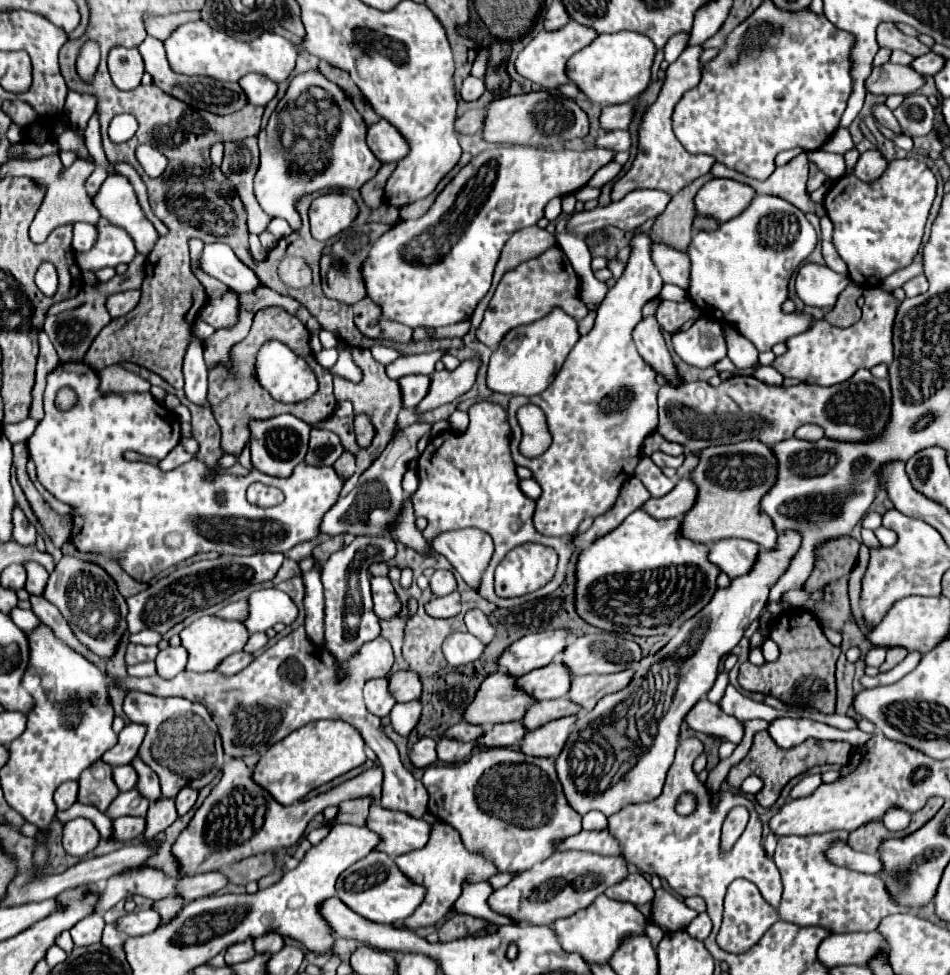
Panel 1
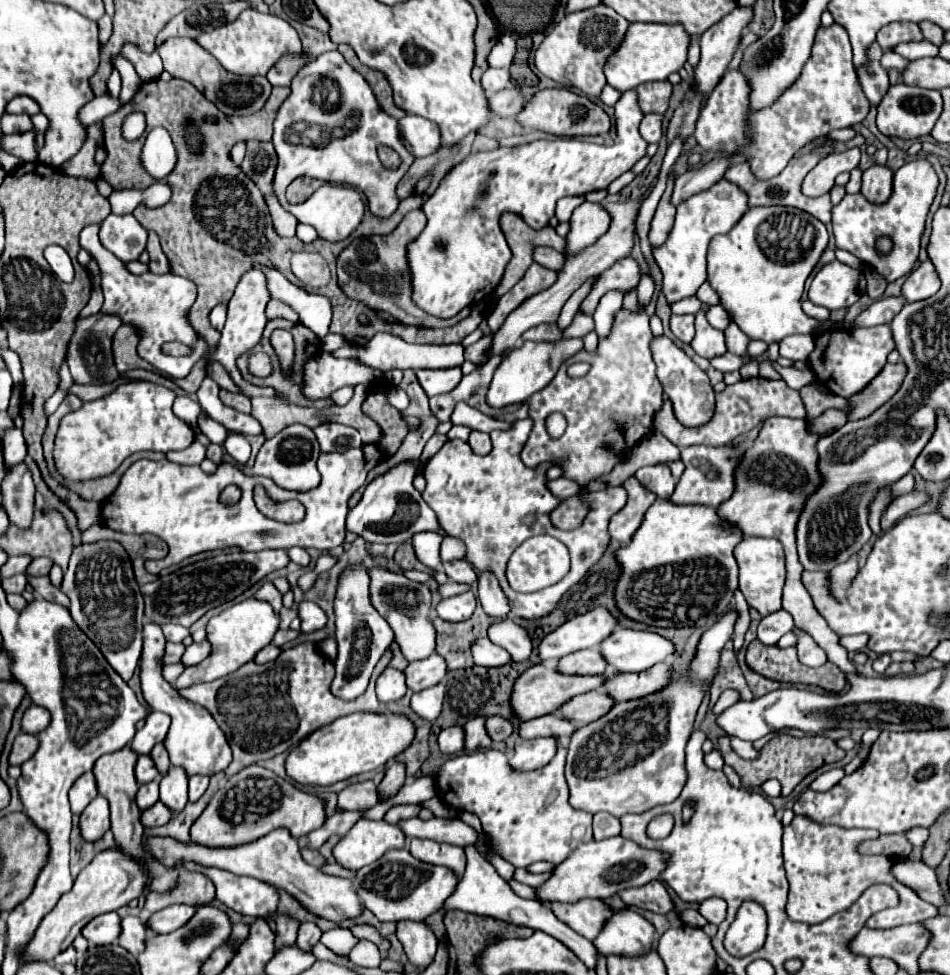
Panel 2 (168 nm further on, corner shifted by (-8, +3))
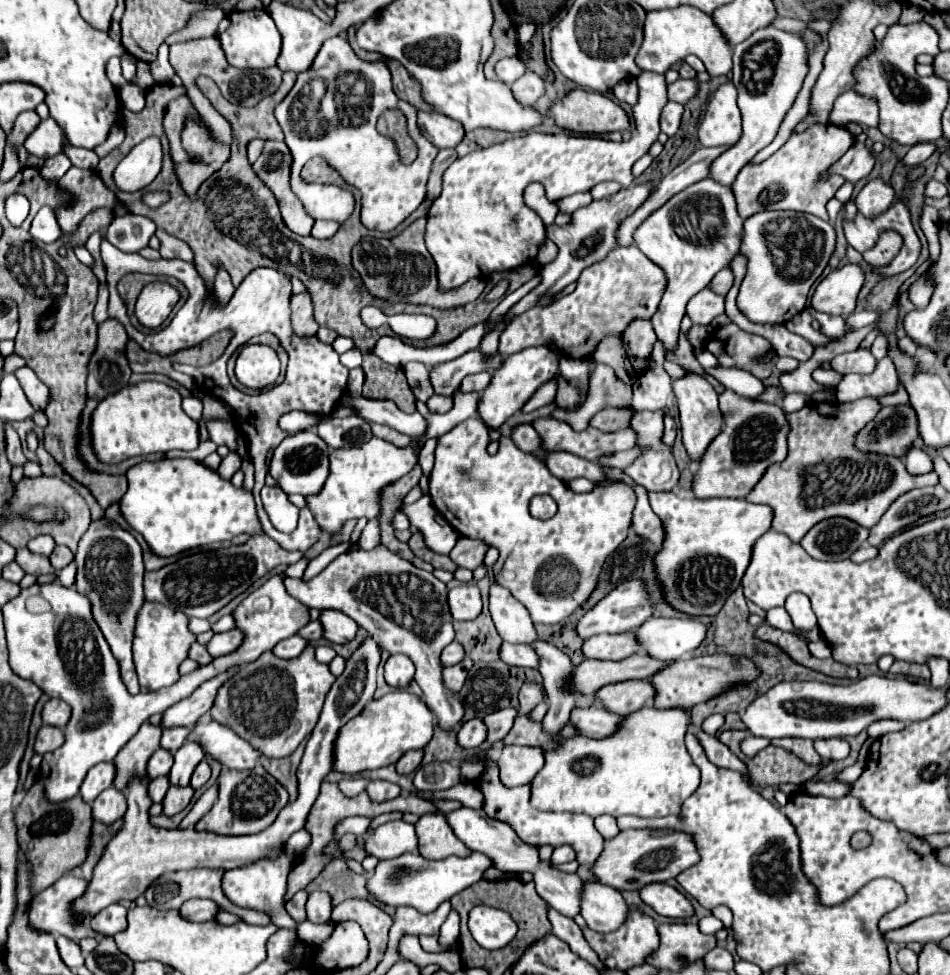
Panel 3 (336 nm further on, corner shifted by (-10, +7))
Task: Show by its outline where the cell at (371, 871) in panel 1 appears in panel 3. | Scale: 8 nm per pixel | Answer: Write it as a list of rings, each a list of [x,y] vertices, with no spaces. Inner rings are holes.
[[[406,853],[396,859],[380,861],[376,871],[368,877],[368,891],[382,905],[390,905],[390,907],[410,905],[414,909],[420,909],[422,913],[430,913],[442,901],[454,897],[456,893],[480,881],[484,871],[490,869],[492,865],[494,865],[492,859],[482,853],[472,853],[470,857],[448,857],[442,861],[430,861],[418,853]]]

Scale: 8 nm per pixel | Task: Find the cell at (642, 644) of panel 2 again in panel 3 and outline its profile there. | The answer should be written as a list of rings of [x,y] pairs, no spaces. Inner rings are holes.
[[[652,619],[646,621],[636,635],[640,637],[640,645],[644,653],[652,653],[652,657],[660,657],[662,661],[676,661],[692,655],[696,647],[706,637],[708,627],[698,619]]]

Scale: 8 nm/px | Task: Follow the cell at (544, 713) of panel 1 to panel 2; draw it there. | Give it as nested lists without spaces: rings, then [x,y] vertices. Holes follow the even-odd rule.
[[[596,689],[596,691],[582,693],[582,695],[570,699],[558,711],[564,719],[574,721],[578,725],[586,725],[586,723],[602,717],[602,713],[606,713],[606,709],[610,709],[610,705],[614,705],[614,699],[606,697],[606,693],[602,693],[602,689]]]

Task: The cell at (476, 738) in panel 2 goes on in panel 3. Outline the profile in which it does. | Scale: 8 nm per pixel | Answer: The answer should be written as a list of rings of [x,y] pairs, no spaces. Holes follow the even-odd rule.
[[[508,707],[508,709],[500,709],[500,711],[484,717],[484,723],[488,725],[488,743],[502,741],[510,733],[514,719],[516,719],[516,713],[518,711],[514,707]]]

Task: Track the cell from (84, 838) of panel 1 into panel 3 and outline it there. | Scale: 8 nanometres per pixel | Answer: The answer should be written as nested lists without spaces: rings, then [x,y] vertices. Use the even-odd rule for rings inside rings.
[[[116,787],[106,789],[104,793],[100,793],[100,797],[92,801],[92,815],[96,821],[102,821],[102,823],[114,823],[122,819],[126,809],[128,809],[126,795]]]

